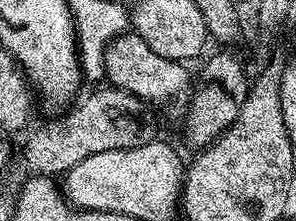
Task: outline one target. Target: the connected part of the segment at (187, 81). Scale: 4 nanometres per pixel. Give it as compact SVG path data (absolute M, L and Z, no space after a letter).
M124 32L115 37L107 46L103 72L106 81L116 91L124 90L151 106L159 106L159 110L167 118L182 119L191 104L193 81L188 67L182 62L165 60L165 56L157 56L153 48L141 36L134 32Z

